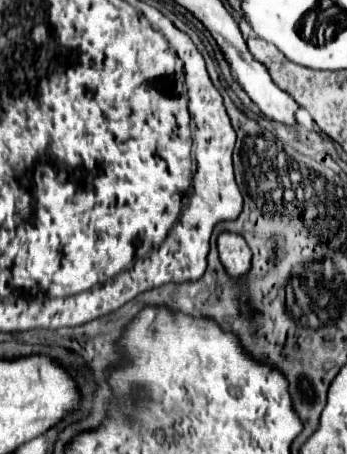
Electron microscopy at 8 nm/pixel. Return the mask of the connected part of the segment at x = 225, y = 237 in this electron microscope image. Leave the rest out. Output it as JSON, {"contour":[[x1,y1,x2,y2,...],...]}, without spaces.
{"contour":[[223,232,217,240,217,246,219,246,219,260,231,274,231,278,243,280,249,274,251,264,251,250,247,242,237,234]]}

